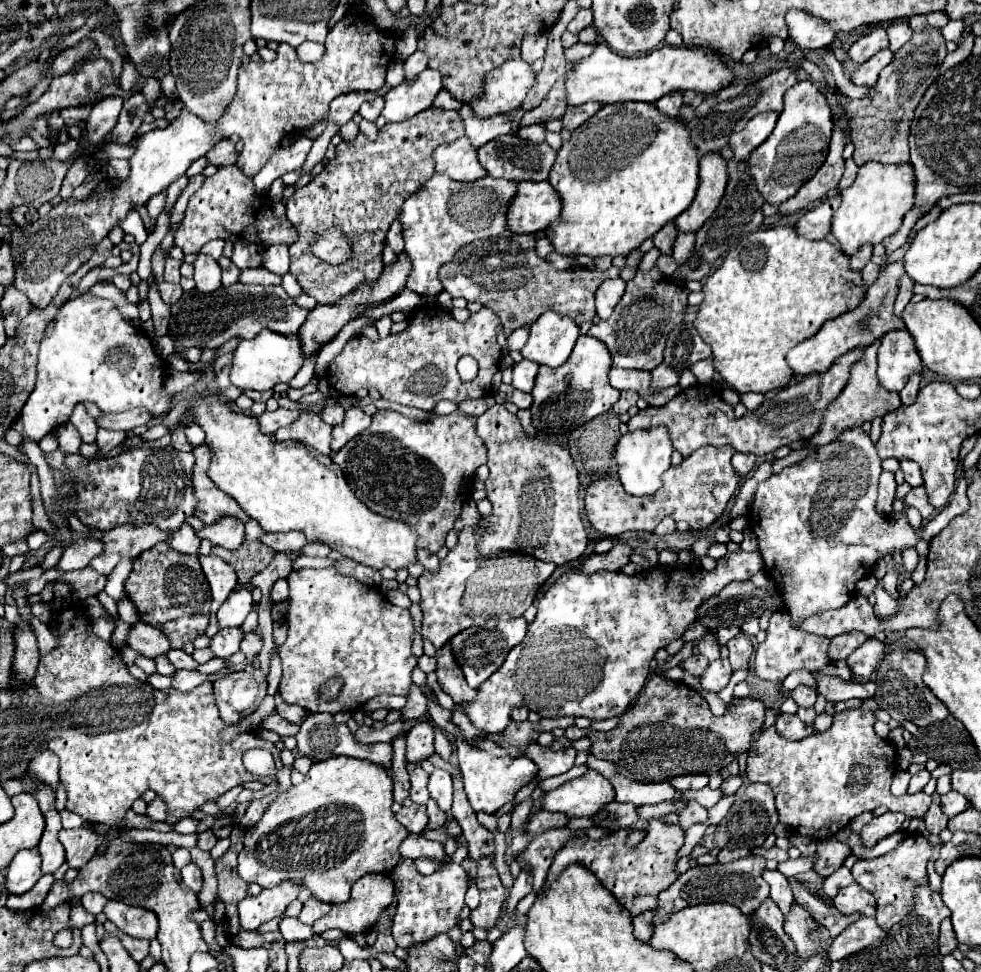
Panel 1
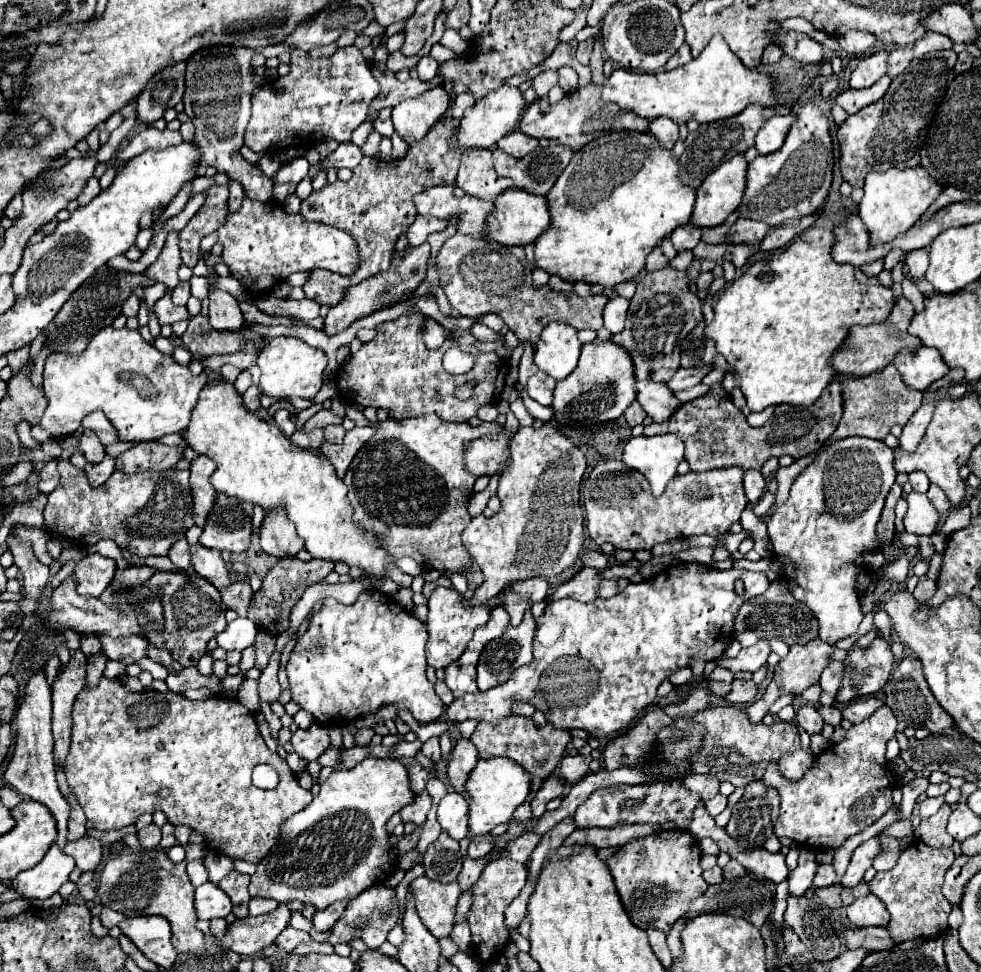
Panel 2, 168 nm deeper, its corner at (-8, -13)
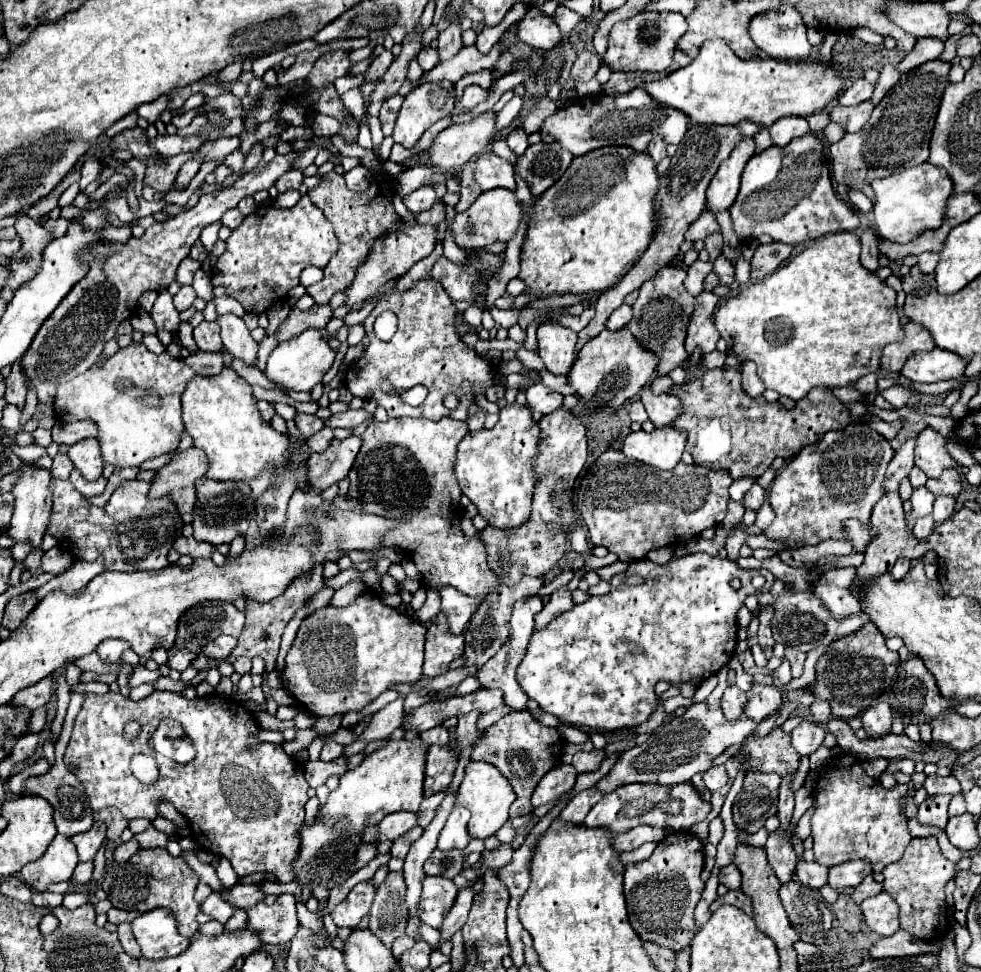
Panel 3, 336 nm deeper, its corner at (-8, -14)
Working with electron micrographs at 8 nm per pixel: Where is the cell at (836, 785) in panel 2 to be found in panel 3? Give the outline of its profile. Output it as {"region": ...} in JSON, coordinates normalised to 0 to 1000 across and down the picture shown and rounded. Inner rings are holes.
{"region":[[[856,778],[846,788],[842,788],[832,807],[832,835],[828,840],[828,862],[830,862],[830,885],[840,891],[852,891],[864,885],[885,885],[891,897],[899,897],[901,891],[919,883],[930,860],[926,856],[926,844],[919,840],[919,821],[924,819],[924,809],[899,811],[895,802],[887,800],[871,778]]]}

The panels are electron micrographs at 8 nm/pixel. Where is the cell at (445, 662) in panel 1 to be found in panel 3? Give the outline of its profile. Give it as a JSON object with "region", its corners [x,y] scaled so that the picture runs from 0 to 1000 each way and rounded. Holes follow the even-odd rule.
{"region":[[[532,593],[532,597],[524,603],[518,603],[514,601],[512,597],[508,597],[506,605],[487,621],[485,630],[481,632],[479,640],[477,640],[477,646],[473,648],[473,656],[475,656],[475,685],[479,683],[485,683],[487,687],[502,675],[510,669],[510,665],[518,658],[520,654],[520,634],[522,634],[522,626],[524,626],[524,619],[536,615],[536,613],[542,613],[542,611],[548,611],[548,607],[555,603],[555,593],[546,593],[546,595],[540,595],[540,593]]]}

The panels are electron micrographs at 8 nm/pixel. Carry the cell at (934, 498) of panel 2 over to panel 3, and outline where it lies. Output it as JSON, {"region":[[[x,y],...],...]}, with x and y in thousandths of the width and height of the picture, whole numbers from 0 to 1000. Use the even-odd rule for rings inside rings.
{"region":[[[964,481],[960,486],[958,492],[950,492],[944,496],[944,502],[952,508],[952,510],[977,510],[981,504],[981,494],[977,484],[972,481]]]}

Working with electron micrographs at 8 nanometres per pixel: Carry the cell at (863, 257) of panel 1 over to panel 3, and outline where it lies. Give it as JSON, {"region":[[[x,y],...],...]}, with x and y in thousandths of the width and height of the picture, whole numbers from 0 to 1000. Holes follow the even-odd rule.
{"region":[[[883,235],[879,239],[879,272],[881,276],[885,276],[887,280],[893,280],[895,278],[895,251],[897,251],[897,245],[891,241],[891,237]]]}

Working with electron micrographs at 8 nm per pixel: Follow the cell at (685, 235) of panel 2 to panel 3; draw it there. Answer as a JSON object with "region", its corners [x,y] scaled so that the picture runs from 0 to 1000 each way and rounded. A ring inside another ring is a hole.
{"region":[[[718,216],[718,218],[714,220],[714,224],[703,230],[703,235],[701,235],[701,239],[699,239],[699,247],[705,247],[705,249],[718,247],[720,243],[724,243],[724,241],[728,241],[728,239],[732,239],[732,237],[734,237],[734,233],[732,233],[728,220],[726,220],[724,216]]]}

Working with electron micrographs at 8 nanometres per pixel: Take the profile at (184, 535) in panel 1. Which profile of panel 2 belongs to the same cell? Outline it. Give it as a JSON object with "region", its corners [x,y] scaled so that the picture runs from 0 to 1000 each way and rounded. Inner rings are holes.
{"region":[[[186,552],[186,555],[181,555],[175,563],[173,563],[173,567],[171,567],[171,573],[173,573],[173,577],[177,579],[177,583],[179,585],[194,585],[196,583],[196,573],[194,573],[194,561],[192,561],[192,557],[190,557],[190,552]]]}

